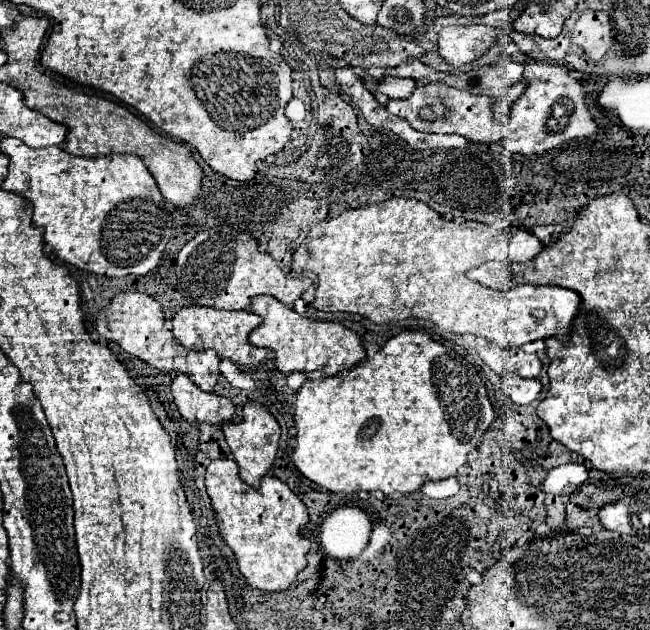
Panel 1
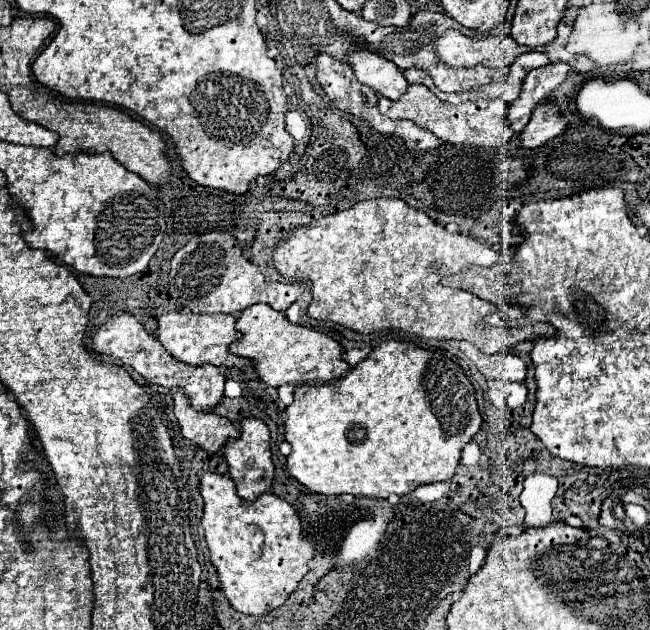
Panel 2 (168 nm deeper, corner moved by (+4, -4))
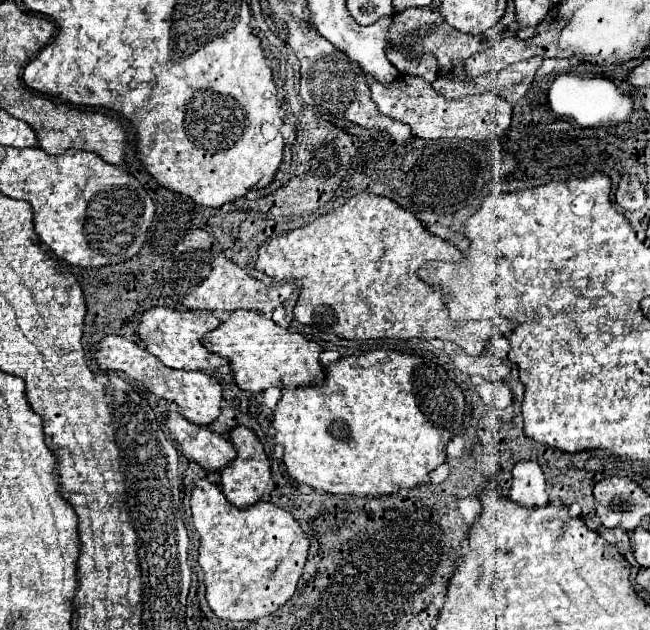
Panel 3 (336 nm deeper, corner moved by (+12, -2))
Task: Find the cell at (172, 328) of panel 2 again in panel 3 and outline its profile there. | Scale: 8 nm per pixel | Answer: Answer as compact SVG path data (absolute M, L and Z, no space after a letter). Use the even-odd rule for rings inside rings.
M150 308L140 322L138 334L140 340L144 342L144 348L154 354L156 358L162 360L162 364L170 366L170 368L178 368L178 370L204 370L204 372L214 372L220 366L226 366L228 360L220 358L212 352L208 352L202 346L202 336L214 328L218 328L220 320L212 314L212 312L200 312L200 310L186 310L186 312L178 312L172 308Z

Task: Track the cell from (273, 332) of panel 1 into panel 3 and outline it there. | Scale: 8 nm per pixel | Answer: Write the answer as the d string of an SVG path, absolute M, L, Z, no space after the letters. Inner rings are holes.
M252 310L232 312L228 322L222 322L216 330L204 336L202 344L212 354L230 360L236 384L242 390L260 392L260 390L268 390L270 386L278 386L278 388L306 386L306 384L320 386L326 378L324 366L320 362L322 348L316 342L306 340L302 334L290 332L274 324L270 318Z

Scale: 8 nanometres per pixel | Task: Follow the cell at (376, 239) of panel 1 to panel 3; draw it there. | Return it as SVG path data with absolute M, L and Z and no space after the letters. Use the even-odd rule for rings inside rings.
M364 192L364 194L352 196L352 198L350 198L344 206L340 206L336 212L326 214L326 216L322 216L320 220L316 220L316 222L312 222L312 224L300 226L300 228L296 228L296 230L292 230L292 232L284 232L284 234L280 234L280 236L276 236L276 238L264 242L264 244L260 246L260 250L258 250L256 268L262 270L264 274L268 274L270 278L274 278L276 282L282 282L282 280L298 280L298 282L302 282L302 292L300 292L300 298L298 298L298 302L296 302L294 316L296 316L298 322L308 324L308 326L314 326L314 328L318 328L318 330L322 330L322 332L332 332L332 334L336 334L336 336L340 336L340 338L346 338L346 340L370 340L370 338L376 340L376 338L384 338L384 336L390 336L390 334L392 334L392 338L404 338L404 340L410 340L410 338L426 338L426 340L428 340L428 338L440 338L440 340L452 340L452 342L456 342L456 344L458 344L466 354L470 354L470 356L480 356L482 350L484 350L484 346L486 346L486 342L488 342L494 334L498 334L498 324L496 324L496 330L482 330L482 322L474 322L474 320L470 320L470 322L454 322L454 320L450 320L448 308L446 308L444 298L442 298L442 288L440 288L440 286L420 284L420 280L418 280L418 276L416 276L418 268L422 268L422 266L424 266L426 262L430 262L430 260L464 260L464 258L466 258L464 252L460 252L454 244L450 244L450 242L446 242L446 240L434 236L432 232L428 232L428 230L424 228L424 224L422 224L414 214L410 214L410 212L404 210L404 208L400 208L394 200L388 200L388 198L382 198L382 196L372 196L372 194L366 194L366 192Z

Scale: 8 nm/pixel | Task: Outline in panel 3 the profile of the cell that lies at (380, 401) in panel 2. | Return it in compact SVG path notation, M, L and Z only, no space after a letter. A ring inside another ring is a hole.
M370 350L362 356L348 356L328 366L326 382L324 386L304 386L304 388L282 388L282 398L276 404L274 410L274 428L276 428L276 442L284 446L284 466L300 484L306 484L314 490L326 490L330 494L354 494L354 496L384 496L384 494L396 494L400 488L414 488L418 484L430 482L430 472L436 470L440 464L446 462L446 444L456 436L460 428L460 418L464 414L464 394L462 388L446 374L446 370L434 362L426 362L422 356L396 352L396 350Z

